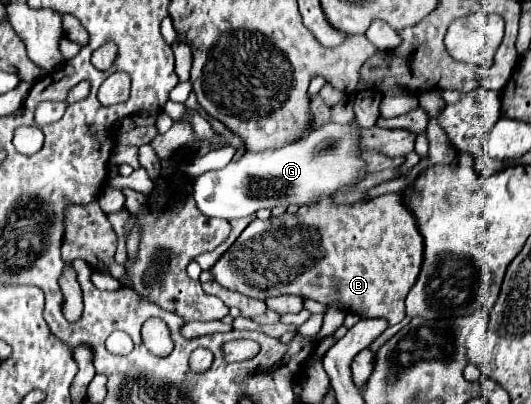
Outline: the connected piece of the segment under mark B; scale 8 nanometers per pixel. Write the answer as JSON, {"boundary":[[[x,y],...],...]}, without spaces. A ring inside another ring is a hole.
{"boundary":[[[402,193],[380,195],[354,205],[336,205],[332,197],[322,197],[316,203],[302,205],[296,213],[284,213],[266,221],[254,219],[236,243],[214,263],[210,273],[222,287],[246,297],[324,297],[324,305],[340,303],[342,309],[360,317],[382,317],[388,319],[390,325],[396,325],[406,317],[404,299],[416,283],[422,265],[422,247],[422,235],[416,229],[416,219],[410,217],[410,211],[402,205]]]}

